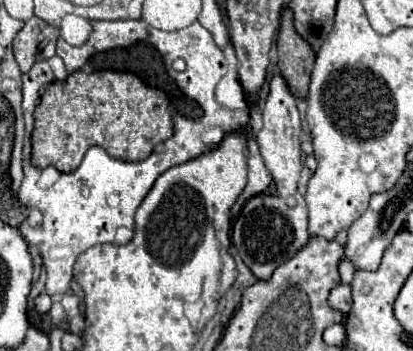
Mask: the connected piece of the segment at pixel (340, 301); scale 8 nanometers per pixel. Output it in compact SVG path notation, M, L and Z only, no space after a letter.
M337 285L329 295L329 307L347 315L351 311L351 287Z

